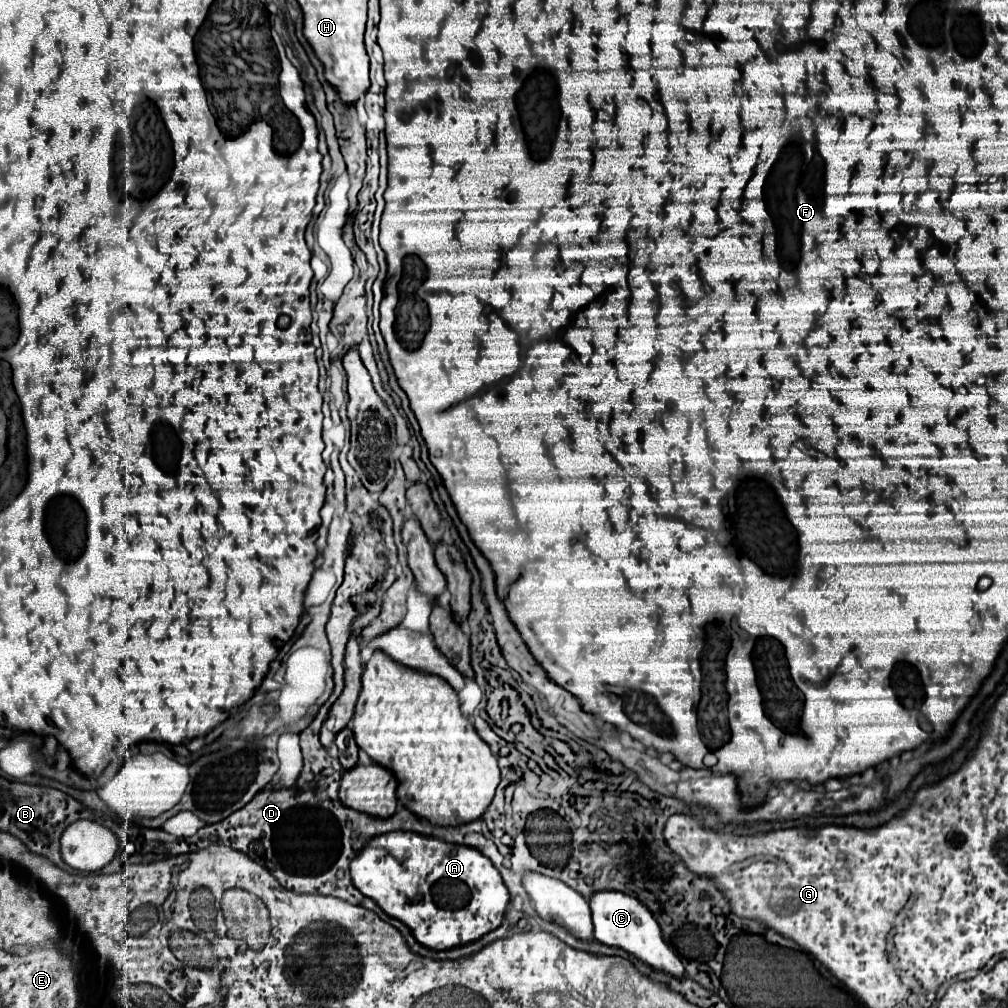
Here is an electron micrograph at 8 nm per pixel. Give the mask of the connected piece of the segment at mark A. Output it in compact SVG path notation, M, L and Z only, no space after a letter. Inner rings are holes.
M390 831L376 835L360 849L350 863L350 877L358 891L372 897L390 917L406 923L414 937L428 949L450 949L480 939L484 933L496 929L502 923L510 895L508 889L492 865L478 849L468 845L446 843L436 837L426 837L414 831Z

